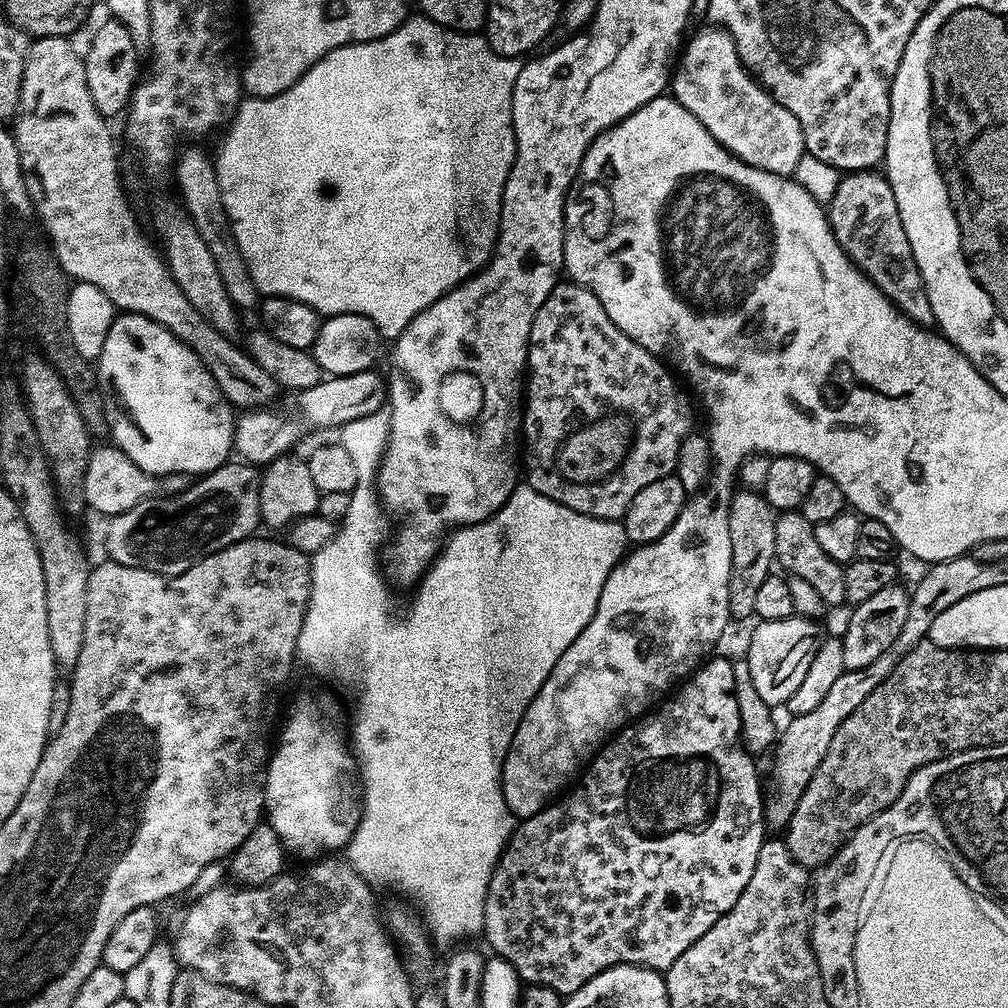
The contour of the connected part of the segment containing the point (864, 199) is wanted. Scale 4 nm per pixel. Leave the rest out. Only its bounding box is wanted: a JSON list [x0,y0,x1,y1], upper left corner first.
[826,170,935,325]

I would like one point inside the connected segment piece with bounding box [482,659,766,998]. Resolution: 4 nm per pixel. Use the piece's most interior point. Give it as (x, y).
(655, 844)

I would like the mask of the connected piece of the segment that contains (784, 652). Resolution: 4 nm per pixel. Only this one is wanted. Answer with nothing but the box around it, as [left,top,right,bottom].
[746,614,822,706]

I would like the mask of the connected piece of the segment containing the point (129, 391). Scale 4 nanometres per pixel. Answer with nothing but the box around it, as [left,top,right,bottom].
[94,312,236,478]

